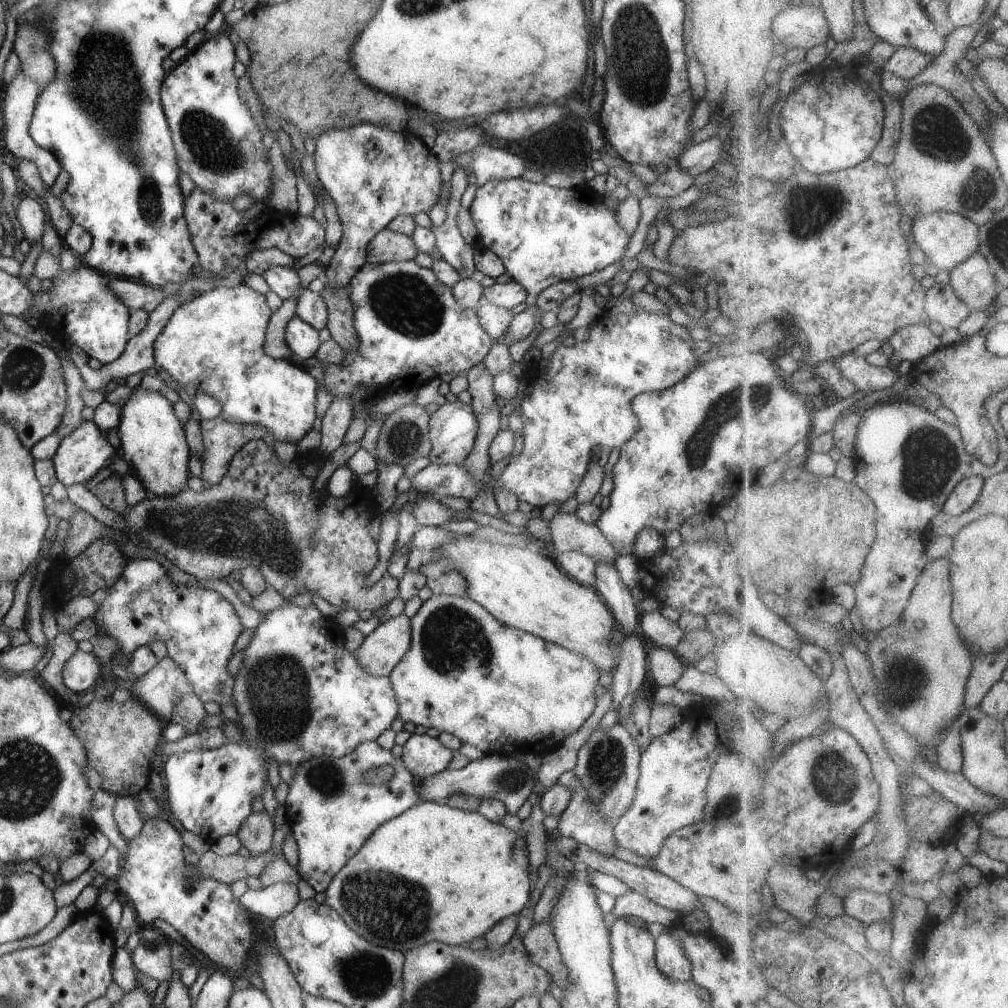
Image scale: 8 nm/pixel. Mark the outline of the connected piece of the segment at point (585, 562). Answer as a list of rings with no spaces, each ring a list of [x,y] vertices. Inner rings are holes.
[[[580,551],[561,552],[553,559],[570,578],[576,580],[576,582],[582,584],[582,586],[594,588],[596,564],[588,554],[582,554]]]

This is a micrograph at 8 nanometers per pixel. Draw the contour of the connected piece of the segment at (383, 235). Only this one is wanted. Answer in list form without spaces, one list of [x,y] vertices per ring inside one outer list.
[[[384,228],[366,246],[366,260],[371,264],[414,260],[419,251],[411,236]]]

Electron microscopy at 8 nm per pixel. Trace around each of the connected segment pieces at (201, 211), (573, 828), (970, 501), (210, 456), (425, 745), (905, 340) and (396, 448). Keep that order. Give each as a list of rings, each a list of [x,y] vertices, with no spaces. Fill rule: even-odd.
[[[194,188],[185,198],[184,219],[190,232],[191,243],[199,257],[201,268],[214,274],[214,287],[240,286],[245,284],[246,254],[258,248],[278,248],[296,259],[302,258],[326,242],[325,226],[318,224],[313,216],[279,213],[268,208],[264,216],[256,220],[246,220],[244,211],[236,210],[232,201],[220,202],[200,188]]]
[[[566,770],[564,774],[560,774],[557,785],[564,786],[564,788],[570,790],[571,798],[570,804],[562,814],[560,814],[560,821],[558,822],[557,831],[564,836],[564,838],[574,838],[576,842],[600,852],[600,854],[606,854],[606,856],[615,856],[615,850],[618,848],[616,845],[616,838],[614,838],[614,822],[610,822],[608,818],[604,818],[596,804],[592,804],[592,800],[588,798],[588,792],[584,790],[584,786],[580,784],[580,780],[576,778],[576,772],[574,770]]]
[[[972,476],[970,479],[965,479],[946,504],[945,512],[956,517],[969,512],[981,501],[985,487],[986,478],[982,476]]]
[[[221,415],[212,420],[200,420],[200,431],[202,432],[202,441],[204,444],[204,460],[202,461],[202,478],[204,485],[212,487],[218,484],[226,475],[232,458],[248,443],[251,441],[260,440],[266,442],[274,450],[274,454],[278,456],[278,460],[282,462],[290,462],[294,460],[298,454],[296,448],[297,442],[280,442],[276,440],[264,426],[260,424],[234,424],[224,420]]]
[[[414,733],[402,745],[400,758],[402,764],[414,777],[428,778],[448,769],[448,765],[454,758],[454,752],[436,738]]]
[[[926,324],[902,328],[888,342],[895,350],[895,355],[890,360],[894,370],[898,370],[900,364],[905,361],[917,364],[944,347],[942,338],[934,334],[932,328]]]
[[[408,404],[388,415],[376,443],[376,457],[386,464],[399,464],[405,468],[413,460],[429,457],[432,451],[429,436],[429,416],[424,406]]]

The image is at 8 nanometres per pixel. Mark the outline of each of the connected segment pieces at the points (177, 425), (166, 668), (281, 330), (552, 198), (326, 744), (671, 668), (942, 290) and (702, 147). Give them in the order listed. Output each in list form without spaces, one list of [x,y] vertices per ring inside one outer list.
[[[140,385],[134,386],[133,389],[130,400],[120,406],[120,424],[117,430],[120,434],[122,458],[128,462],[134,477],[146,488],[149,496],[176,496],[178,492],[188,489],[188,480],[191,478],[188,470],[191,454],[185,438],[184,425],[175,416],[172,402],[162,395],[162,391],[146,390]]]
[[[170,656],[160,660],[138,682],[134,682],[131,693],[160,720],[169,723],[176,702],[184,694],[194,694],[186,674]]]
[[[299,296],[288,298],[278,312],[273,312],[266,330],[264,352],[276,360],[290,360],[291,351],[285,342],[285,332],[288,322],[295,316],[295,308]]]
[[[521,177],[512,179],[494,179],[490,180],[490,182],[486,182],[484,186],[476,187],[473,202],[469,204],[467,208],[470,212],[470,216],[472,216],[472,220],[474,220],[474,226],[476,226],[476,230],[478,230],[478,246],[485,250],[490,250],[490,252],[494,252],[494,254],[502,260],[502,265],[511,279],[518,282],[518,284],[522,284],[522,286],[526,288],[526,309],[537,308],[534,304],[534,298],[536,298],[542,290],[546,290],[546,288],[552,286],[552,284],[557,284],[561,281],[577,280],[580,276],[592,274],[592,272],[603,270],[606,266],[616,263],[625,255],[629,241],[632,238],[632,236],[628,236],[626,230],[616,222],[615,214],[606,208],[603,196],[586,187],[582,189],[558,189],[552,188],[552,186],[548,186],[548,184],[544,183],[535,184],[528,182],[528,180],[524,180],[524,178]]]
[[[290,600],[287,601],[287,606],[275,608],[270,612],[264,614],[265,617],[260,622],[254,631],[252,640],[248,647],[244,649],[244,660],[242,660],[242,666],[238,670],[238,674],[234,676],[234,687],[232,692],[232,701],[238,711],[238,726],[241,725],[241,740],[230,744],[226,740],[226,744],[222,744],[220,748],[214,748],[214,750],[198,750],[198,751],[185,751],[176,752],[172,756],[164,758],[163,765],[161,766],[161,775],[166,786],[166,800],[168,800],[168,806],[170,806],[170,812],[172,816],[175,816],[180,820],[185,830],[193,832],[195,835],[199,835],[212,845],[218,841],[222,836],[232,835],[236,836],[239,832],[242,822],[254,812],[253,802],[256,797],[261,797],[269,774],[269,766],[271,758],[276,761],[279,766],[282,764],[289,764],[292,767],[297,767],[310,760],[310,758],[318,758],[318,756],[326,756],[331,758],[343,758],[347,756],[356,748],[360,746],[362,742],[376,741],[376,738],[391,728],[393,721],[398,717],[398,702],[396,702],[396,696],[392,689],[391,681],[388,678],[372,676],[372,674],[366,674],[358,662],[358,658],[354,658],[354,655],[350,654],[345,648],[344,644],[344,631],[332,618],[324,617],[318,611],[315,605],[301,607],[292,604]]]
[[[666,647],[652,648],[646,656],[647,676],[652,676],[650,680],[654,680],[658,687],[674,686],[686,668],[672,649]]]
[[[951,283],[936,284],[927,291],[926,310],[932,322],[940,323],[945,329],[958,329],[975,311],[958,296]]]
[[[711,137],[697,144],[692,143],[680,154],[677,165],[696,178],[703,173],[715,171],[718,160],[722,158],[722,150],[724,142],[717,137]]]

